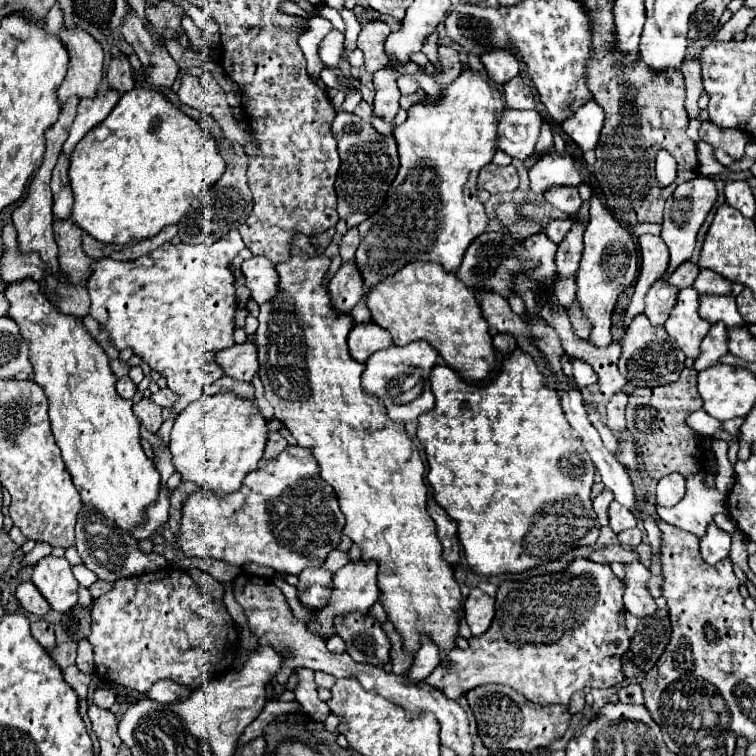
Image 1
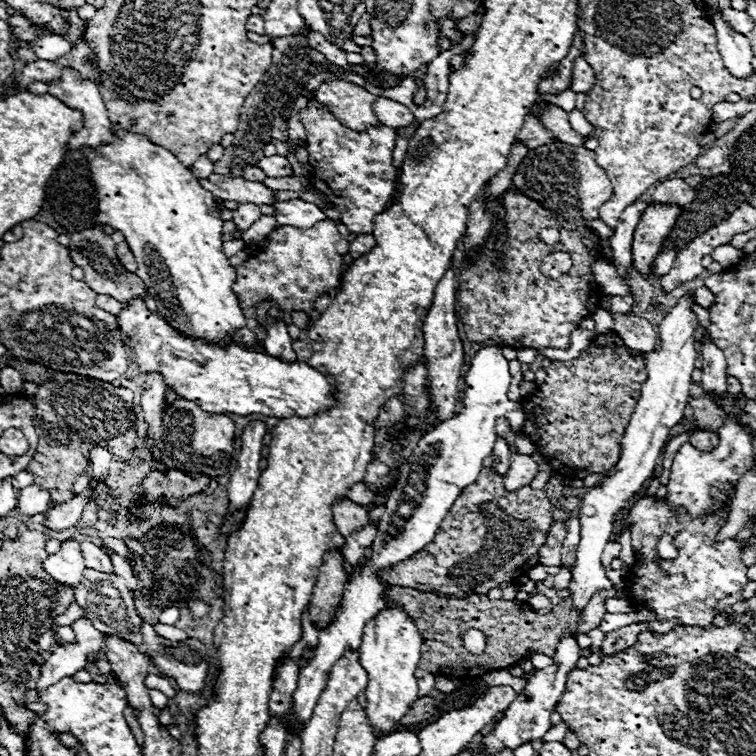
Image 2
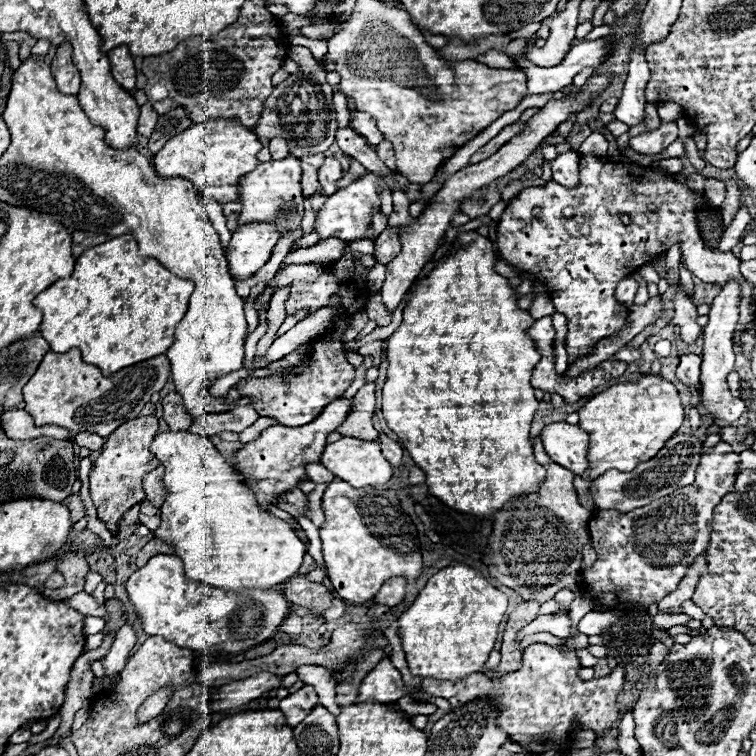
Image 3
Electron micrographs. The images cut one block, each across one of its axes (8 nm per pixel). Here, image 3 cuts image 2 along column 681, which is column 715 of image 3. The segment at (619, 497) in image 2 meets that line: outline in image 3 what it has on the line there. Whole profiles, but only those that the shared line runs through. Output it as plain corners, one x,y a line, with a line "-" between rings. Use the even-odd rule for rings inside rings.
728,282
722,292
714,298
710,314
708,314
708,324
702,330
704,338
704,354
702,354
702,374
700,374
700,402
704,404
704,418
712,420
724,420
724,422
734,422
746,412
746,404
740,398
734,398
732,392
728,390
726,376
734,370
734,350
732,350
732,334
734,326
738,322
738,304
740,304
740,290
736,282

